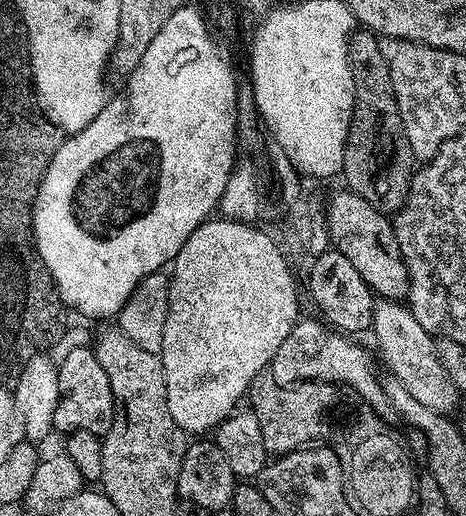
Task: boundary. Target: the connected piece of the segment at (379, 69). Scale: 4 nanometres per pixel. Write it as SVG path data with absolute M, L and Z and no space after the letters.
M359 28L352 34L351 44L347 48L355 85L355 103L341 178L347 181L344 182L346 189L369 200L373 208L384 212L397 212L407 199L407 189L411 187L411 176L417 159L409 148L401 112L397 108L391 64L388 55L383 55L379 43L380 39L374 33Z

